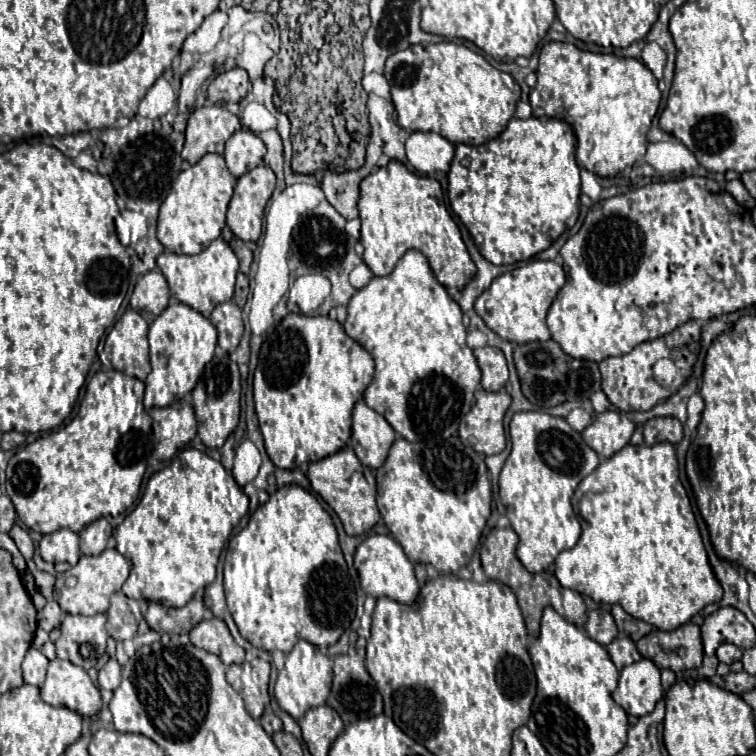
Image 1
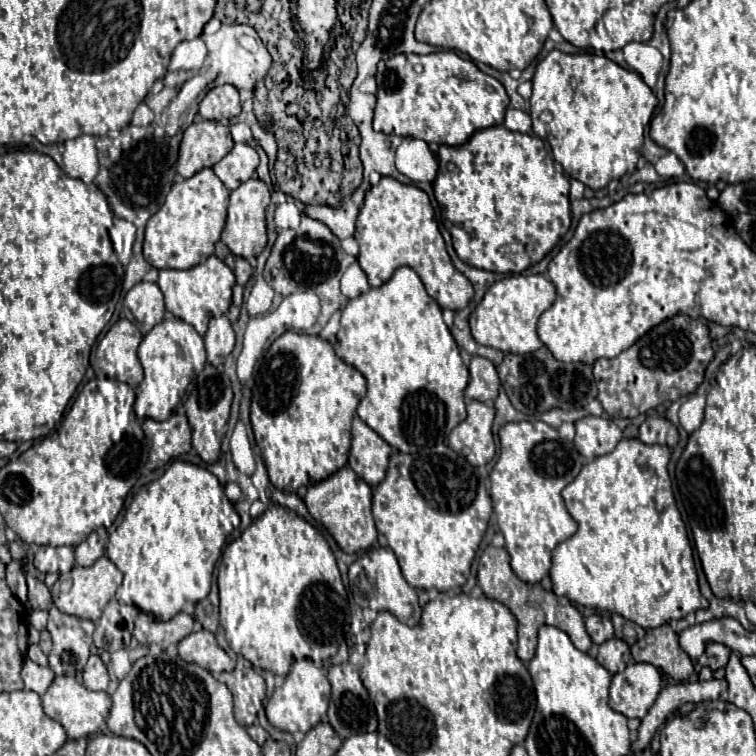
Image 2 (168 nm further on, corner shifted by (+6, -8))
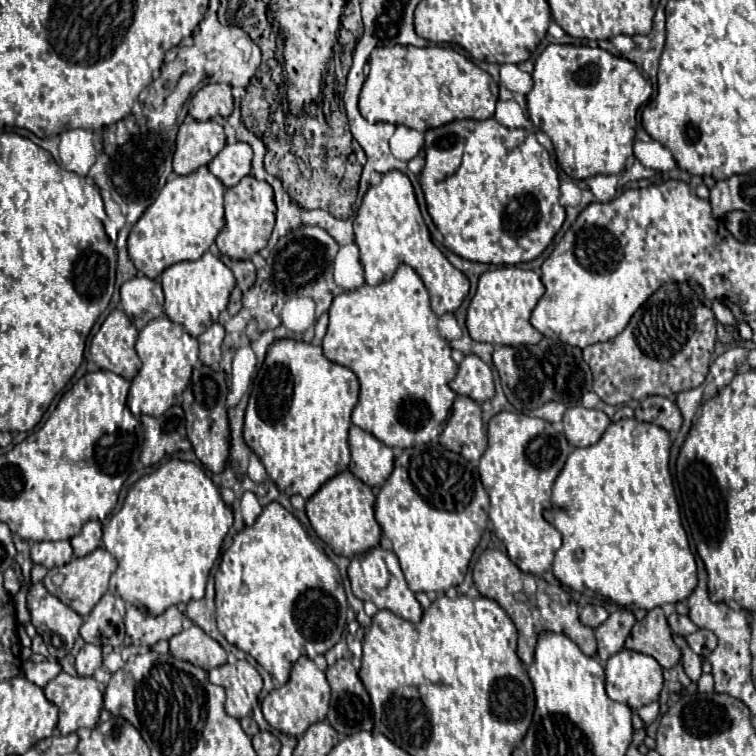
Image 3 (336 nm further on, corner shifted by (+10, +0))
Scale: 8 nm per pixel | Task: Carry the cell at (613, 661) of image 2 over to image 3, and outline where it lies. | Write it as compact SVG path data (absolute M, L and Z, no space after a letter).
M628 608L614 610L604 624L596 628L596 640L598 640L598 658L608 660L612 654L620 652L624 648L624 640L628 638L632 626L634 626L634 614Z

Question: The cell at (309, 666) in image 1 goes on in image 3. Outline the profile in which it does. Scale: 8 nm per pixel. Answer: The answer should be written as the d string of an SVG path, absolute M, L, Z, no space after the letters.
M302 656L294 668L292 668L292 674L290 674L290 680L280 686L278 690L272 690L264 702L262 702L262 712L264 712L264 718L266 722L288 734L288 736L302 736L306 732L308 726L316 724L316 722L322 722L326 718L326 712L328 712L328 702L330 702L330 686L328 686L328 680L326 680L326 674L322 670L316 668L316 664Z

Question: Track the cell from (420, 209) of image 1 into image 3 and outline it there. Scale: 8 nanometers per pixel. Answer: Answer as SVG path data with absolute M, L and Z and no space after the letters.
M388 172L382 176L380 184L368 188L362 198L362 206L354 218L354 242L360 248L364 278L370 286L390 280L400 264L408 264L416 270L416 274L428 288L432 310L438 318L448 312L456 312L456 308L468 296L468 278L460 270L456 270L448 262L448 258L434 246L420 214L414 188L408 176L402 172Z

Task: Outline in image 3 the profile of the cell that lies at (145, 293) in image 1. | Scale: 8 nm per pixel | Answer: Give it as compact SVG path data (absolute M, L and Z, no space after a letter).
M142 274L122 284L120 298L126 316L138 330L142 330L150 320L164 314L164 294L160 282L150 280Z

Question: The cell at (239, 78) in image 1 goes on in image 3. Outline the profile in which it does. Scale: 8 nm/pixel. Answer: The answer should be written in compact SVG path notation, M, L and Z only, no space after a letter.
M208 84L200 88L188 104L188 114L200 122L212 120L216 116L230 116L234 110L234 100L228 84Z

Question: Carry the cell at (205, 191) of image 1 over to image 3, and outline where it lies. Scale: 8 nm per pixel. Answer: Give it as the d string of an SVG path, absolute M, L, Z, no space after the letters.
M206 168L166 182L160 196L146 208L128 236L128 254L136 270L158 278L168 266L182 260L198 260L214 244L224 226L224 184Z

